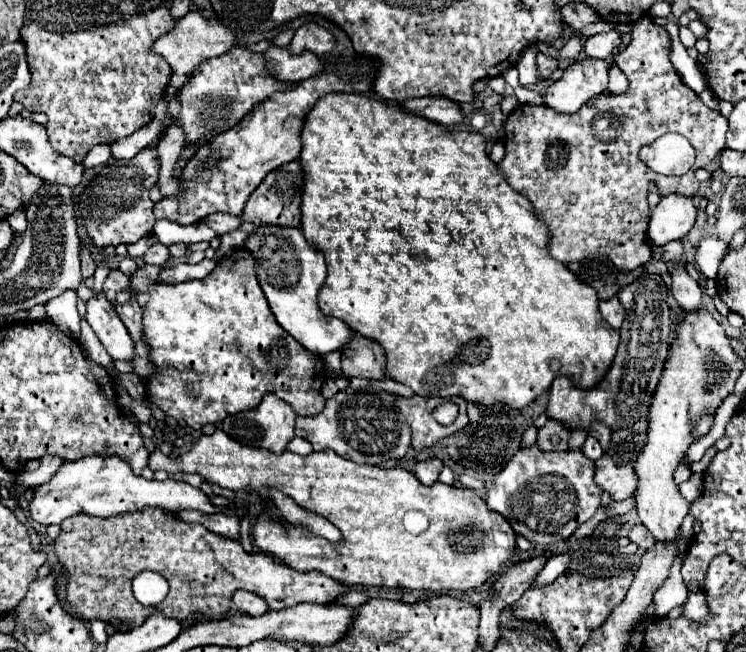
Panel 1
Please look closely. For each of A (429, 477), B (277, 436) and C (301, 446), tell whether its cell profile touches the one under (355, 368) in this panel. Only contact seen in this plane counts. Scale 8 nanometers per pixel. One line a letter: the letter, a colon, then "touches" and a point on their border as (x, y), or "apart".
A: apart
B: apart
C: apart

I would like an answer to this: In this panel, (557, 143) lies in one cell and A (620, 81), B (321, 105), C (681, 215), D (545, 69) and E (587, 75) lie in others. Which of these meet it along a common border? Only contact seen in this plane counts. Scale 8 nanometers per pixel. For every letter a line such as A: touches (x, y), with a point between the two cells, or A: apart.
A: touches (626, 79)
B: touches (535, 214)
C: touches (678, 193)
D: apart
E: touches (578, 110)

